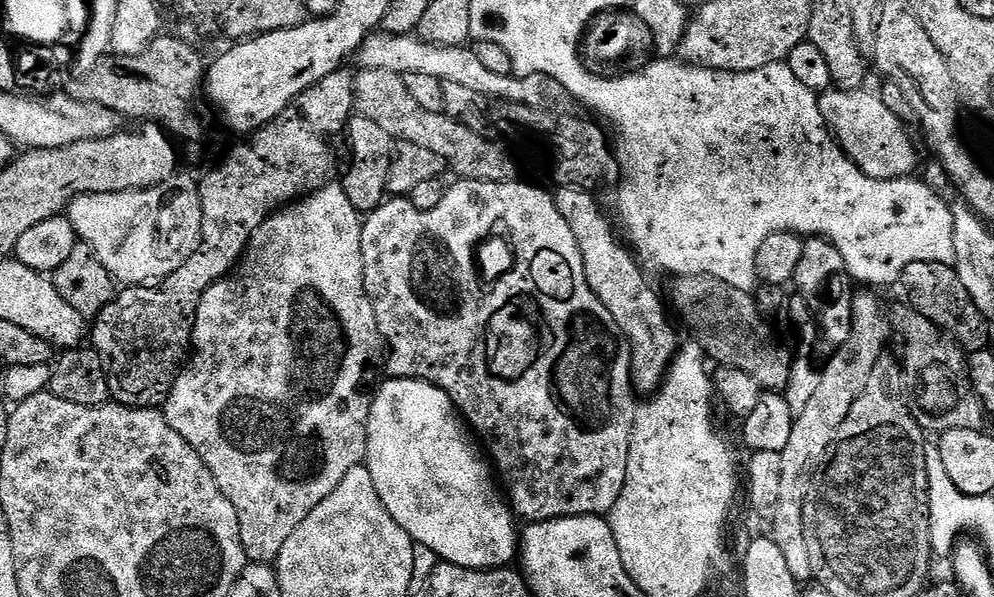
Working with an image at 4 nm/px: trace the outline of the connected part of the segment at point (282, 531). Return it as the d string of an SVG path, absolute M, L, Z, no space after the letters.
M329 182L323 188L305 196L269 216L256 233L250 238L248 249L236 265L234 271L224 279L212 284L196 311L196 325L192 331L192 347L190 359L181 368L174 386L168 395L168 401L162 405L166 422L202 458L202 462L210 470L214 482L226 494L226 498L236 508L240 523L240 537L244 553L253 564L272 564L279 561L282 546L306 522L309 514L319 506L334 490L338 490L338 482L354 470L354 466L364 464L368 455L368 419L372 409L373 393L368 392L368 379L372 371L382 364L382 337L376 321L376 311L366 294L364 281L364 263L362 262L362 214L346 198L343 183Z

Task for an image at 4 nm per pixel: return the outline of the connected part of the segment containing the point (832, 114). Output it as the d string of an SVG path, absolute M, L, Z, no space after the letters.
M829 90L819 97L824 121L842 151L870 178L903 180L916 168L916 144L904 129L896 112L880 96L869 90L841 92Z

